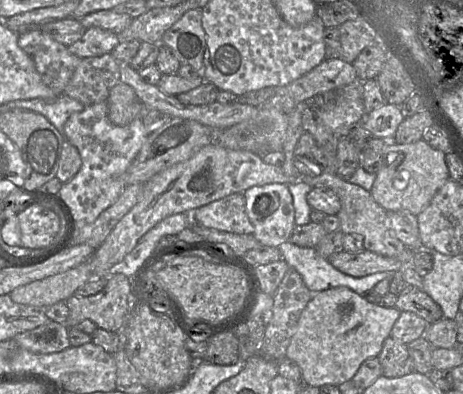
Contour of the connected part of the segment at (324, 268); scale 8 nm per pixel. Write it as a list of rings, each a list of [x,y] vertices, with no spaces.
[[[288,241],[286,243],[279,245],[278,249],[281,252],[282,260],[284,260],[290,268],[296,270],[300,274],[304,284],[312,293],[318,293],[321,291],[325,291],[325,290],[328,290],[331,288],[337,288],[337,287],[348,287],[355,293],[364,297],[364,294],[372,290],[378,282],[382,281],[383,279],[387,277],[390,277],[392,274],[398,274],[398,273],[378,272],[378,273],[374,273],[371,275],[367,275],[365,277],[355,278],[355,277],[346,275],[340,272],[338,269],[336,269],[329,262],[328,259],[325,259],[319,255],[316,248],[300,247],[300,246],[293,244],[291,241]]]

